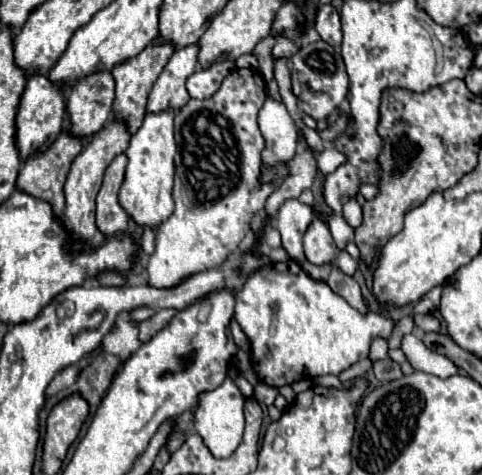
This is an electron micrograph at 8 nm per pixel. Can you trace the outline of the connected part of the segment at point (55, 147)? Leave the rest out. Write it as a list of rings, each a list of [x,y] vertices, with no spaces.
[[[67,126],[45,152],[33,154],[33,156],[29,156],[29,158],[23,162],[21,172],[19,172],[19,178],[17,178],[17,188],[21,188],[23,192],[29,192],[29,194],[35,196],[35,198],[47,200],[47,202],[53,206],[53,212],[55,212],[57,216],[63,216],[63,212],[65,212],[63,184],[65,184],[65,178],[67,178],[67,174],[69,174],[71,162],[73,162],[73,158],[81,152],[81,148],[83,148],[83,138],[77,138],[77,136],[69,134],[69,126]]]

